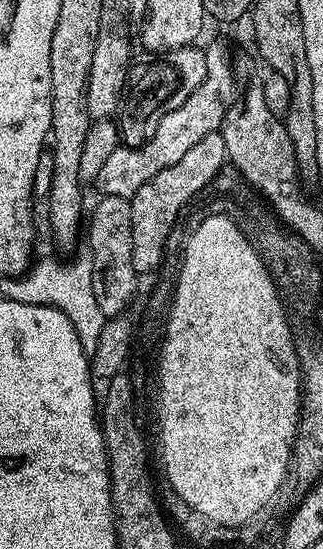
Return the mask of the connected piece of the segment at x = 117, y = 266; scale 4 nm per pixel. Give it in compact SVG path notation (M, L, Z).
M102 196L101 202L87 217L87 252L93 259L93 285L96 302L106 319L119 317L133 301L133 292L137 289L139 274L133 266L131 251L131 207L128 197Z

